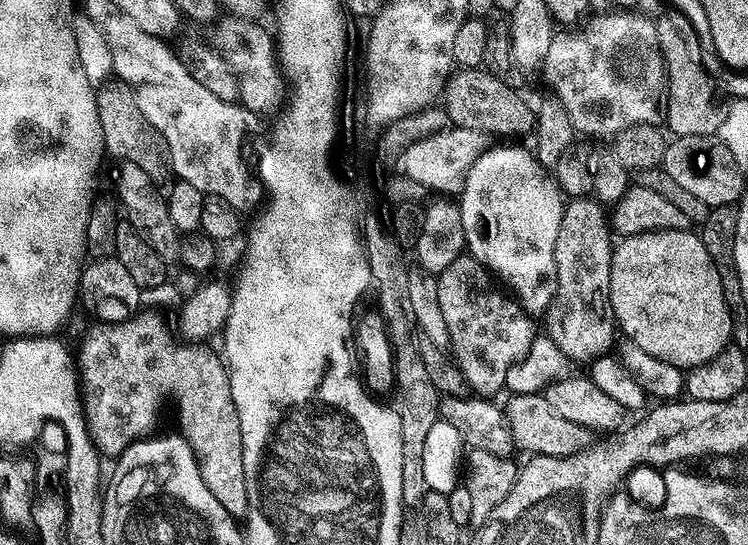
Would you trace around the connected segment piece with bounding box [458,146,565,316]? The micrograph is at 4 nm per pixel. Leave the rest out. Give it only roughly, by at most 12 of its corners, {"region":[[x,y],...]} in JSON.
{"region":[[489,148],[458,200],[469,255],[529,315],[528,216],[557,232],[564,196],[533,151]]}

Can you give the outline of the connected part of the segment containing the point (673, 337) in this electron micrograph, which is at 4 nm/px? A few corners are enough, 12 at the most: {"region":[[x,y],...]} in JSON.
{"region":[[688,228],[613,247],[612,314],[681,370],[732,339],[718,269]]}

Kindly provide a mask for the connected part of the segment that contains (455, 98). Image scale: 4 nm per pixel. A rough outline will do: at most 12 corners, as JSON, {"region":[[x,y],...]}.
{"region":[[483,67],[453,71],[449,125],[489,137],[533,131],[535,111]]}

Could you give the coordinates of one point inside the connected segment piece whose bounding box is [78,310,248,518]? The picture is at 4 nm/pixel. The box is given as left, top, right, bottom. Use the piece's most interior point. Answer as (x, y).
(127, 370)

